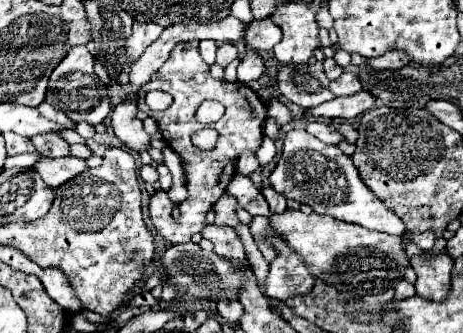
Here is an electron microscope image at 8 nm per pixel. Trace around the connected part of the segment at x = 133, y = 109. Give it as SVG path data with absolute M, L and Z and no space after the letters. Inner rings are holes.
M127 97L111 111L111 127L119 141L129 147L131 151L147 149L149 147L149 135L143 129L143 123L137 119L137 99Z

